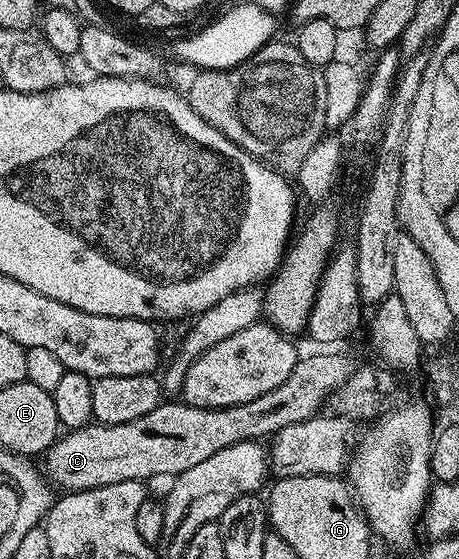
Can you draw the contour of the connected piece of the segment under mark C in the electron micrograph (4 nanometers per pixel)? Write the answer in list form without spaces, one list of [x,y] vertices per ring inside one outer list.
[[[310,355],[307,359],[305,356],[299,358],[290,376],[280,385],[276,385],[272,393],[264,393],[264,397],[256,397],[256,401],[244,405],[204,409],[193,407],[184,401],[163,401],[156,409],[152,409],[152,413],[144,413],[144,417],[136,417],[136,421],[128,421],[124,425],[108,425],[94,421],[88,427],[75,427],[67,430],[46,450],[45,478],[55,488],[62,487],[58,489],[69,493],[116,485],[120,481],[151,481],[150,479],[156,478],[157,475],[179,475],[184,473],[184,469],[192,469],[192,465],[200,465],[200,461],[214,456],[219,449],[228,449],[228,445],[265,440],[284,429],[284,425],[296,425],[319,414],[327,406],[330,392],[342,387],[344,381],[348,381],[348,377],[354,374],[355,370],[356,363],[346,355]]]

